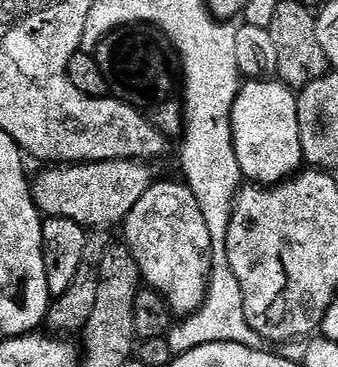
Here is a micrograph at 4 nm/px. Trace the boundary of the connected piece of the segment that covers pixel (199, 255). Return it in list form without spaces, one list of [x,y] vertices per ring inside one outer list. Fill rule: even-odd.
[[[172,180],[154,182],[124,219],[122,231],[123,243],[132,251],[134,262],[138,262],[141,281],[166,298],[173,317],[189,316],[202,306],[212,269],[210,233],[206,231],[198,198],[194,198],[187,184],[175,184]]]

